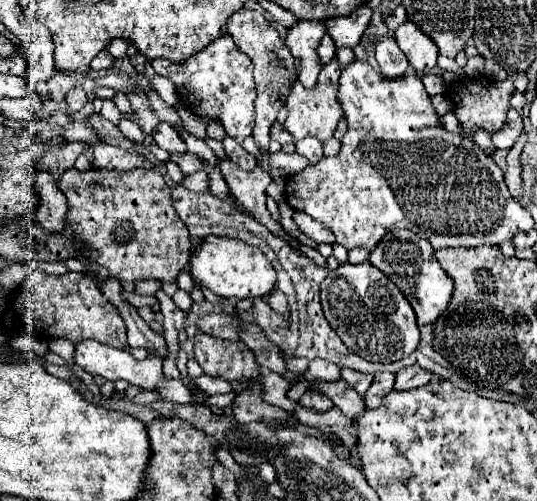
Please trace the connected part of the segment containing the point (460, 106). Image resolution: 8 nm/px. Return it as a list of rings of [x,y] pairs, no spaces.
[[[508,77],[504,81],[458,81],[448,89],[454,101],[454,115],[460,121],[462,133],[470,135],[476,129],[484,129],[488,133],[496,133],[506,125],[506,113],[510,111],[510,97],[516,91],[514,81]]]

